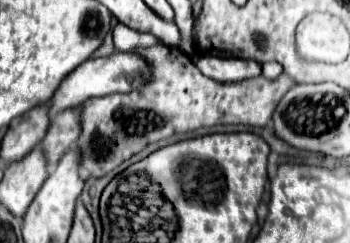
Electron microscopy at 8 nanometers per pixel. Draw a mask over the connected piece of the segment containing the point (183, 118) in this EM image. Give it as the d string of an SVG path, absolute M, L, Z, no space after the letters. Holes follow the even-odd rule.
M152 46L152 48L138 48L134 52L140 52L142 58L152 66L152 78L146 82L140 90L130 92L130 94L110 94L102 98L90 98L84 108L68 108L66 112L56 112L50 116L50 128L46 138L42 140L42 148L46 152L48 164L56 166L60 156L68 152L74 146L74 140L78 140L78 148L82 152L82 168L92 172L92 176L100 178L120 166L124 160L130 156L138 154L144 146L158 142L162 138L170 138L174 134L186 134L204 126L216 126L216 124L244 124L244 126L266 126L272 120L272 112L280 98L290 90L294 84L286 74L280 74L276 80L266 80L264 76L256 76L250 80L234 82L234 84L218 84L194 66L190 56L180 52L178 48L168 48L168 46ZM82 110L82 134L78 138L78 112Z

